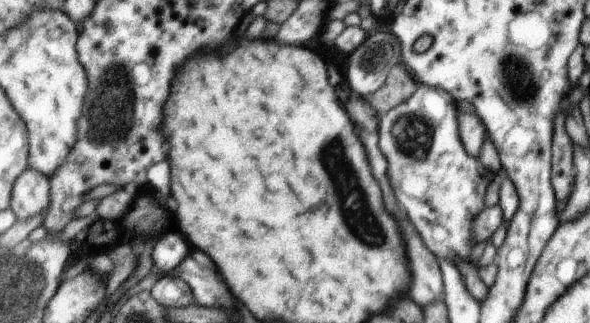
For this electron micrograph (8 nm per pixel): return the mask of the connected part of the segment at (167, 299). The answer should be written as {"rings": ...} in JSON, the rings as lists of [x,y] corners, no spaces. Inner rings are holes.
{"rings":[[[163,275],[152,287],[150,292],[163,306],[189,306],[193,302],[193,290],[187,282],[173,276]]]}

